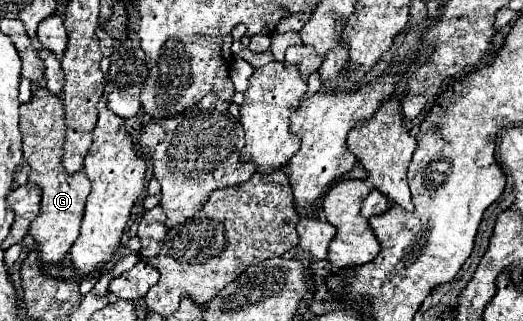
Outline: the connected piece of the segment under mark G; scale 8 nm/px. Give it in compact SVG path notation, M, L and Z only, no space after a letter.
M37 89L31 101L19 107L19 113L21 113L19 129L23 135L23 155L31 167L29 183L41 189L41 213L29 225L27 235L35 239L35 247L41 261L47 265L57 265L79 237L81 217L87 195L91 191L91 183L83 171L67 175L61 165L65 123L63 123L63 103L59 95L51 95L47 89Z

